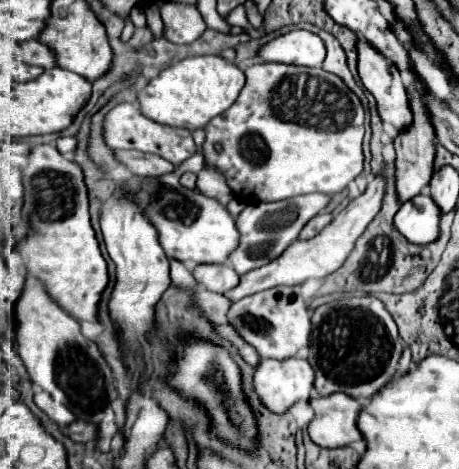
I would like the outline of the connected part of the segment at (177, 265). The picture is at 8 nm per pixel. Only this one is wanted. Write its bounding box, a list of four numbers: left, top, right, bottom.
[170,260,196,290]

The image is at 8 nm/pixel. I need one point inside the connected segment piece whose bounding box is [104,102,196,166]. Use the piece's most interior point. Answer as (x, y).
(125, 127)

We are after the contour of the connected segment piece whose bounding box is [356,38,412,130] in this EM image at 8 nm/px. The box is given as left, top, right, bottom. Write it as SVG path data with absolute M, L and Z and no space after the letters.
M358 38L356 48L358 48L358 74L360 74L360 80L368 88L368 92L376 98L380 118L384 122L394 124L396 130L408 128L408 124L412 124L412 114L410 114L410 108L408 108L408 94L406 94L406 88L402 84L400 70L390 60L386 60L378 50L374 50L374 46L370 46L368 40Z

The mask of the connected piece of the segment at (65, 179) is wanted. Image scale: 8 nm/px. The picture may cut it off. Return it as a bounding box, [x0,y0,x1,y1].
[18,144,108,322]

